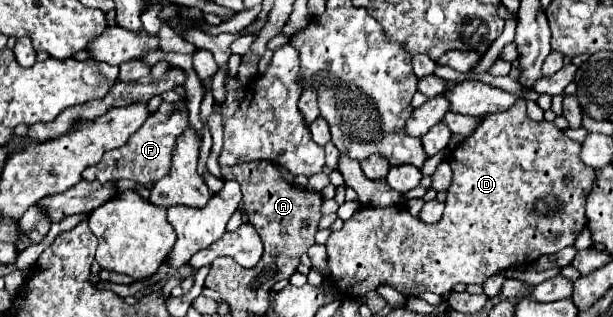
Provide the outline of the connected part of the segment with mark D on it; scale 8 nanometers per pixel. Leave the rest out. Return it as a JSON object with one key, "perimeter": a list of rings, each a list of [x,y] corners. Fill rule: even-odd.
{"perimeter":[[[517,100],[517,104],[505,112],[487,114],[475,134],[465,138],[449,160],[453,184],[447,190],[449,196],[443,218],[436,224],[426,224],[399,206],[359,208],[345,220],[341,230],[331,232],[325,244],[329,274],[323,284],[339,288],[339,292],[349,298],[361,298],[383,284],[405,296],[423,292],[445,294],[459,282],[483,284],[485,278],[495,272],[531,266],[543,254],[555,254],[573,246],[587,224],[583,204],[587,204],[587,192],[591,192],[591,184],[595,184],[595,170],[583,164],[579,152],[581,144],[567,138],[553,122],[529,120],[523,100]]]}

